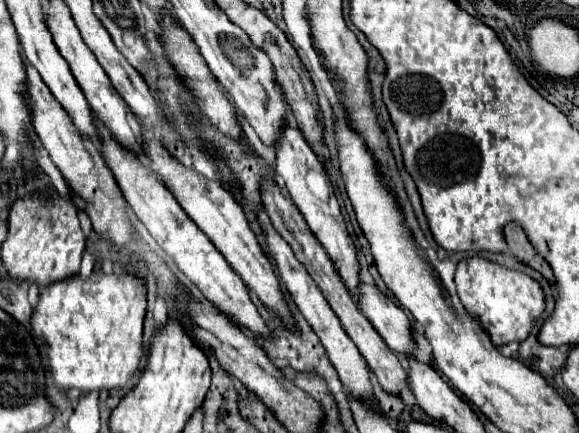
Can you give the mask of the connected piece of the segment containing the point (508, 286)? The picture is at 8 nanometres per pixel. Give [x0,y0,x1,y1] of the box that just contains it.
[456,256,546,346]

